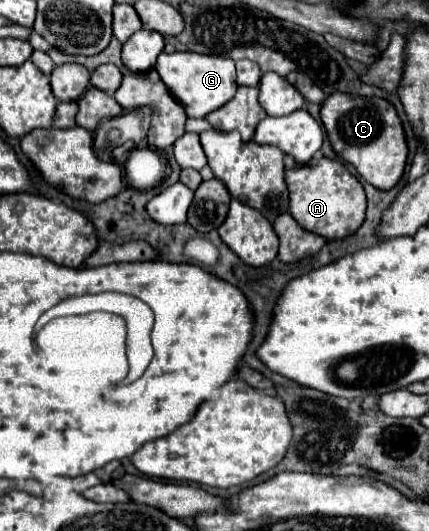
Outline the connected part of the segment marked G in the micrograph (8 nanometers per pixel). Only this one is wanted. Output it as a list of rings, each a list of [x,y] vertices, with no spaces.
[[[163,52],[157,58],[155,70],[159,72],[167,90],[183,104],[187,116],[191,118],[205,118],[209,112],[229,102],[237,90],[235,62],[231,58],[205,56],[197,52],[173,52],[173,54]]]

